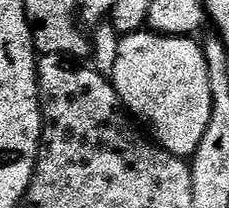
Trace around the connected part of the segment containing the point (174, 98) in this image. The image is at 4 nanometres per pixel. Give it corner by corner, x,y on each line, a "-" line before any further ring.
152,31
126,33
119,40
111,74
115,91
126,110
142,126
149,125
148,132
156,144
182,159
192,158
199,143
203,143
213,106
205,50
193,40
192,36
167,37

